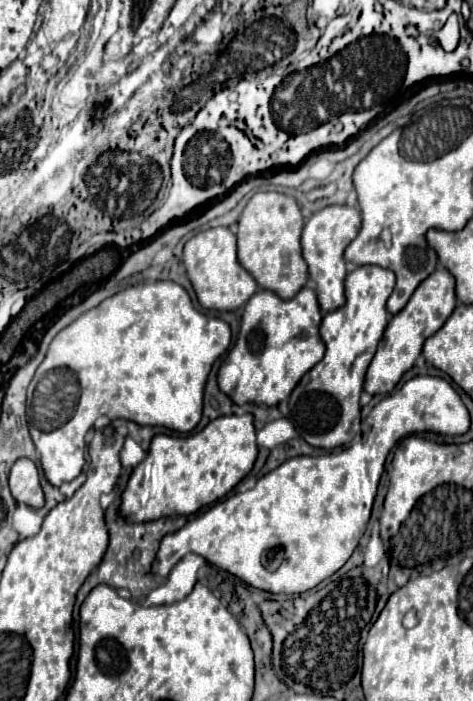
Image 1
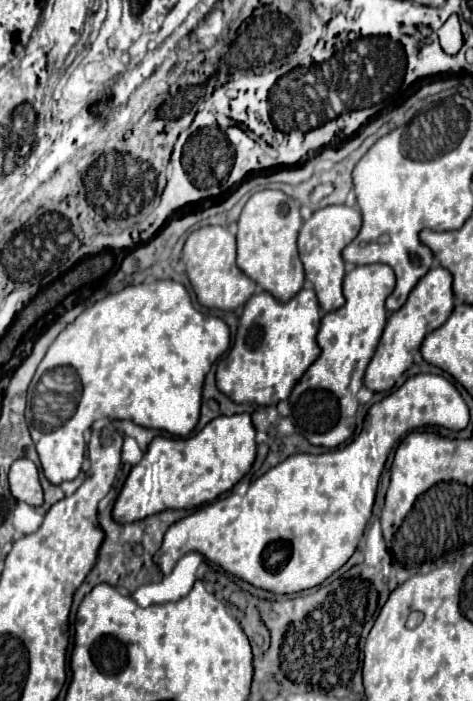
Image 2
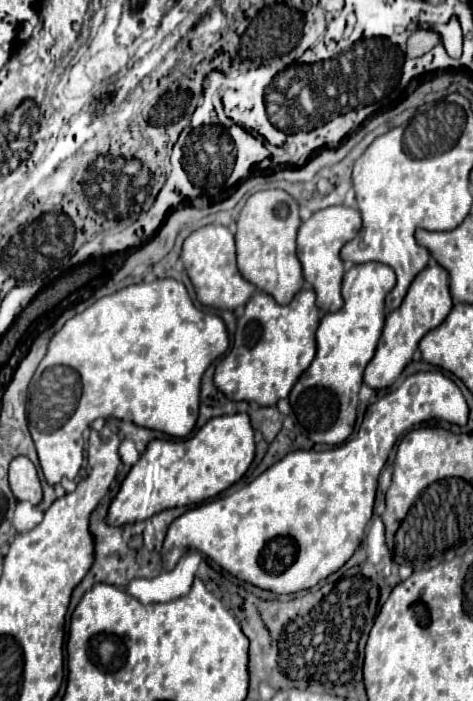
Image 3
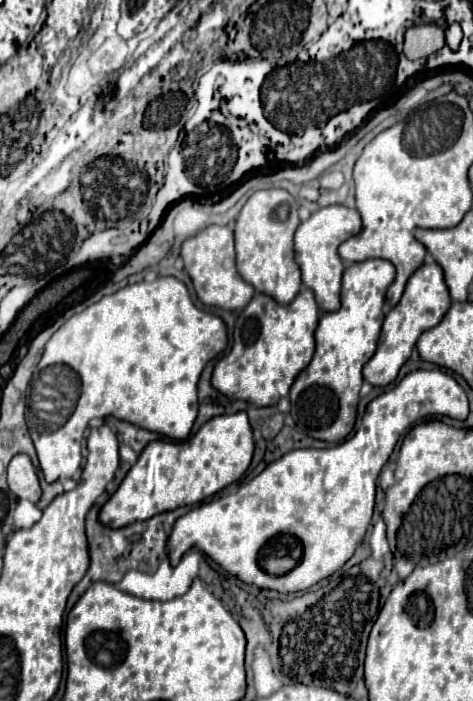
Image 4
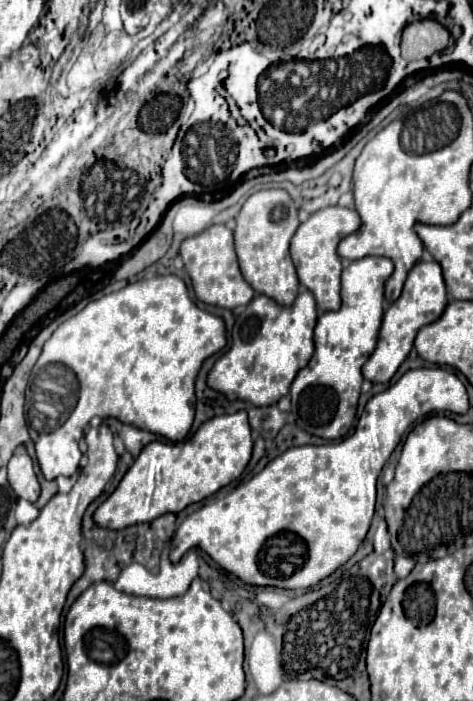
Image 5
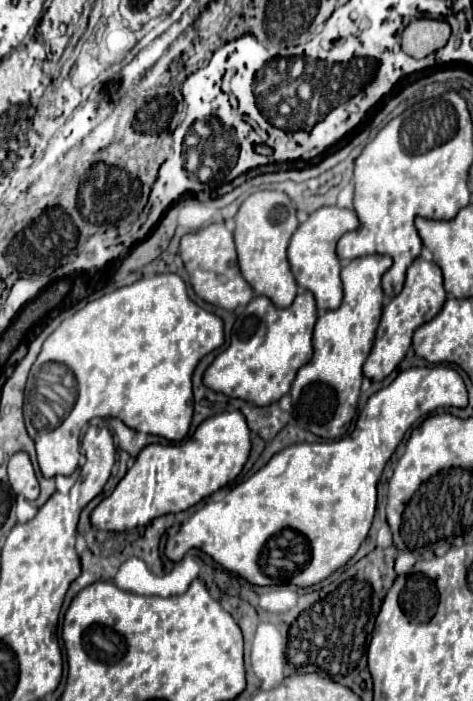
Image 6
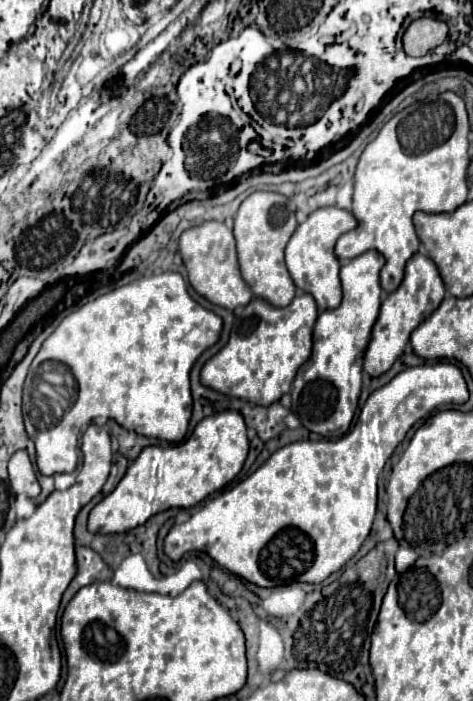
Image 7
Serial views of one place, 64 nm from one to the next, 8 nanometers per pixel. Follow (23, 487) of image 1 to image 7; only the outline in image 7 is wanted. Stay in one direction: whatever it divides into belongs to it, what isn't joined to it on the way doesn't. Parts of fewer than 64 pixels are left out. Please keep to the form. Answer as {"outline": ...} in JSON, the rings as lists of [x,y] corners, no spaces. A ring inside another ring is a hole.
{"outline":[[[18,450],[12,454],[8,462],[10,486],[16,494],[26,494],[28,498],[36,498],[40,494],[40,484],[36,480],[36,472],[26,450]]]}

